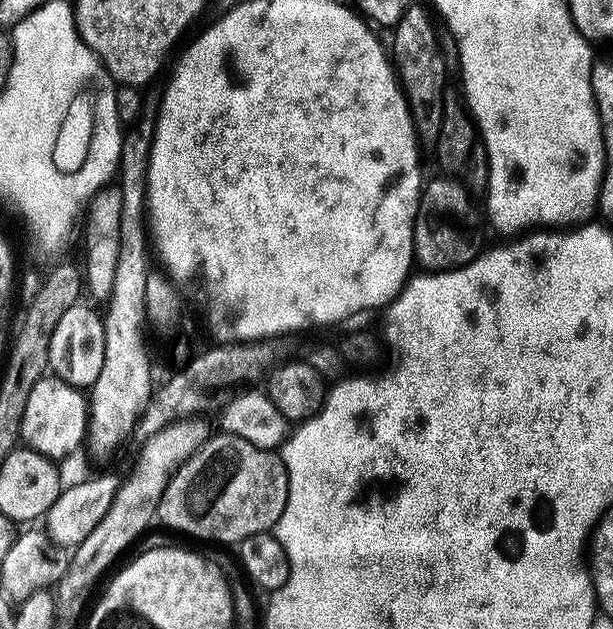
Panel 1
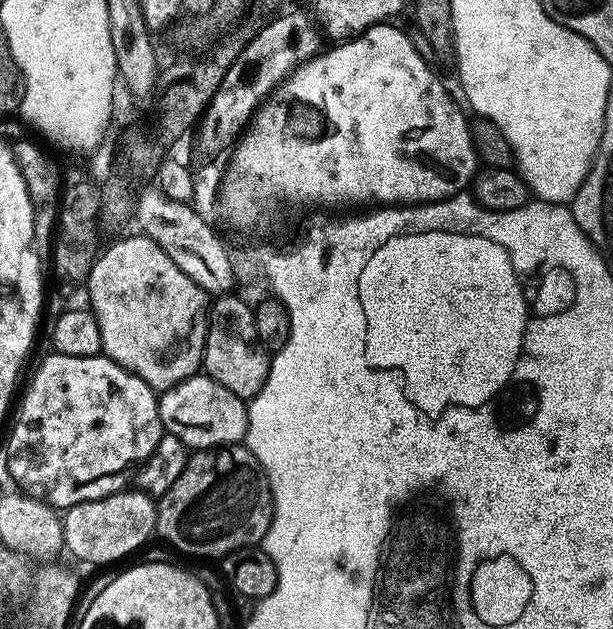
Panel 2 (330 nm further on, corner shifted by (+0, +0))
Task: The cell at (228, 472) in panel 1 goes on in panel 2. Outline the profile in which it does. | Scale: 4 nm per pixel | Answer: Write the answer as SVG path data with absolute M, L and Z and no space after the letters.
M243 443L221 446L215 450L196 450L189 455L182 474L159 497L156 505L156 531L168 544L173 544L188 556L217 556L223 558L228 553L256 546L272 525L272 487L266 474L254 458L254 454Z

